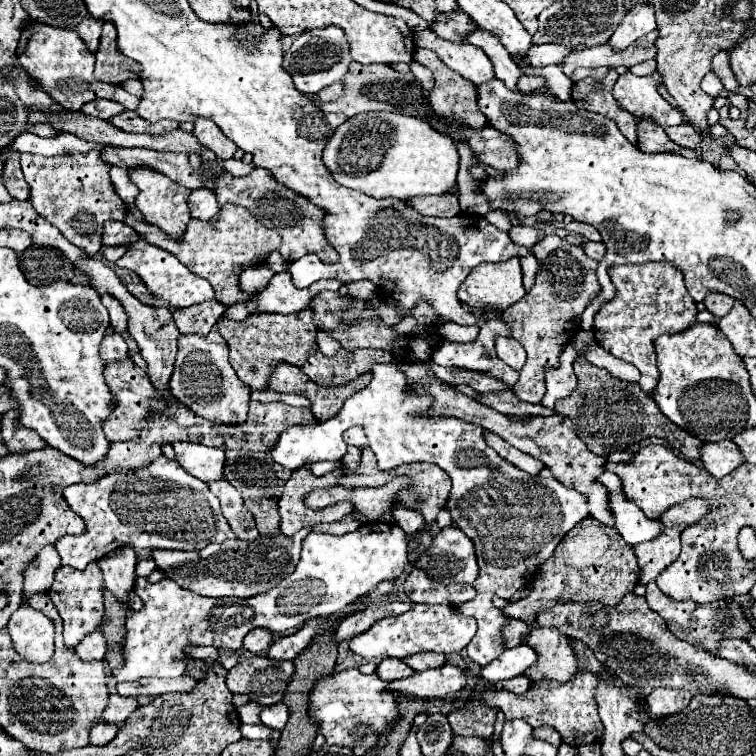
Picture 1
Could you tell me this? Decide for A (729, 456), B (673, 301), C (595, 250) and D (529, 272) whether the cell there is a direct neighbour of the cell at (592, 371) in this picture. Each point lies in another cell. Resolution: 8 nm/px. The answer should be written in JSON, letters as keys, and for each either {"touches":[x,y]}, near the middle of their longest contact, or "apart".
{"A":{"touches":[700,452]},"B":{"touches":[643,390]},"C":"apart","D":"apart"}

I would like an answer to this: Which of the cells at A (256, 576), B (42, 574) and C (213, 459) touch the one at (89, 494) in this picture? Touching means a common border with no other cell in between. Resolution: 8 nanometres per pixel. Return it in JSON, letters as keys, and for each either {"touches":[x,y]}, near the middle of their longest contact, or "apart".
{"A":{"touches":[194,550]},"B":{"touches":[59,556]},"C":{"touches":[189,472]}}

